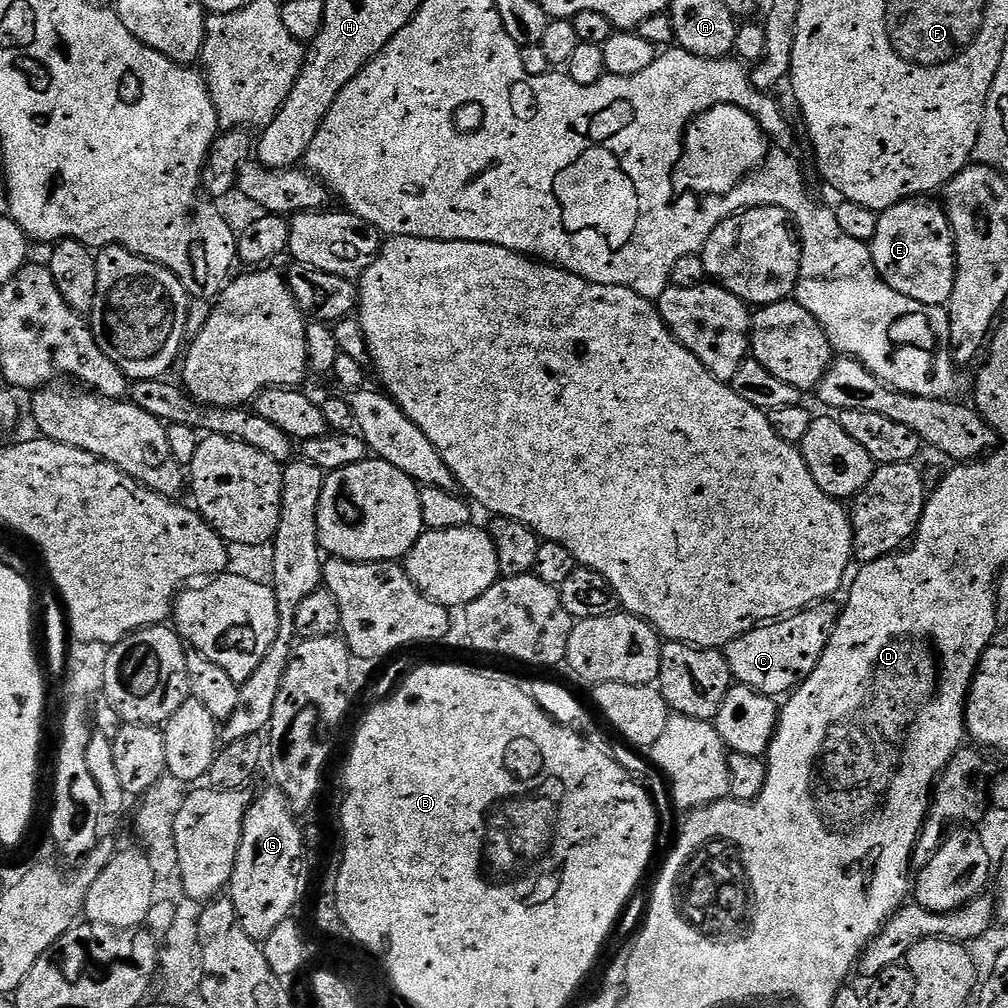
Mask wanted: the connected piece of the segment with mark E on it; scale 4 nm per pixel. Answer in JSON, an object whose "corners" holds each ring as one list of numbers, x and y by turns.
{"corners":[[913,198,880,213,878,234,872,243,872,261,878,274,898,294,923,304,947,305,956,277,956,239,948,214,932,198]]}

